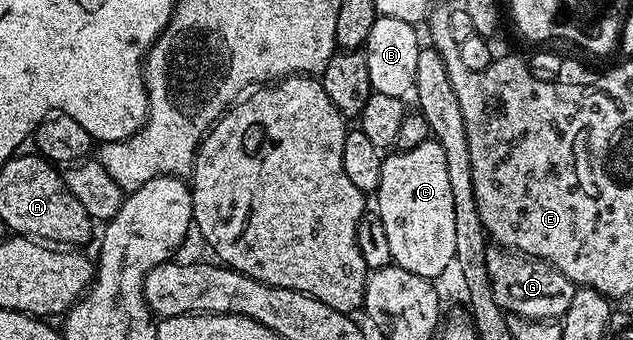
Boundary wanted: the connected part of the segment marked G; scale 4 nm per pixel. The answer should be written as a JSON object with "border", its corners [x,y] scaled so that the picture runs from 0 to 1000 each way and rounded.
{"border":[[[793,726],[769,735],[769,806],[779,844],[779,879],[801,921],[815,921],[818,932],[840,932],[850,944],[888,935],[899,912],[910,841],[900,821],[886,809],[864,768],[845,756],[829,756],[825,744],[803,738]]]}

